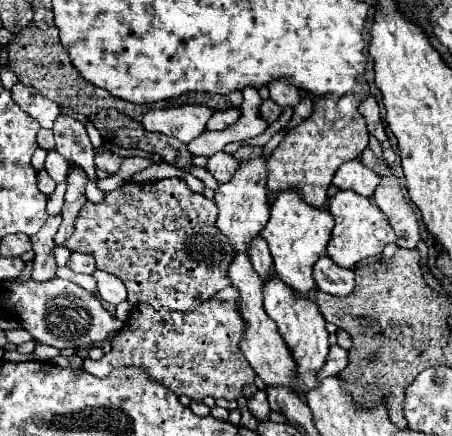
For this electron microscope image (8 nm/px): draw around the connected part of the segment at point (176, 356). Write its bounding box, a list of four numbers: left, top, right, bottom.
[84,285,256,401]

